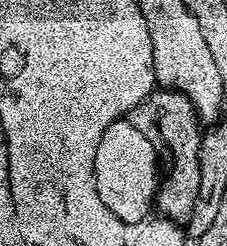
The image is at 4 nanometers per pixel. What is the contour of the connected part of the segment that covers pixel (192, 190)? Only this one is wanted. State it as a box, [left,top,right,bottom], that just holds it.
[128,88,203,222]

